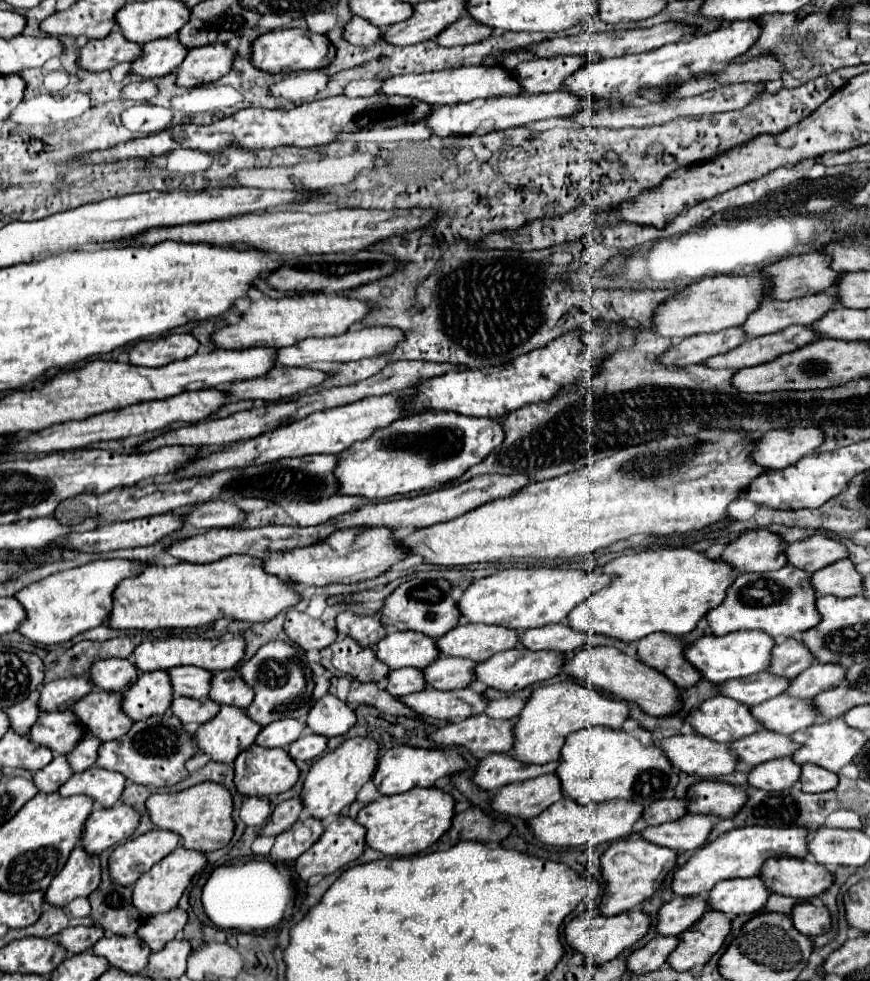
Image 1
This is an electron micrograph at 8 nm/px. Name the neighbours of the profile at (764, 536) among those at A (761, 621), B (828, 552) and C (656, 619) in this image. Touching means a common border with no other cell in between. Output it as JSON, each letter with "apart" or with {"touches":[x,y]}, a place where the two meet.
{"A":{"touches":[761,572]},"B":{"touches":[784,554]},"C":{"touches":[728,565]}}

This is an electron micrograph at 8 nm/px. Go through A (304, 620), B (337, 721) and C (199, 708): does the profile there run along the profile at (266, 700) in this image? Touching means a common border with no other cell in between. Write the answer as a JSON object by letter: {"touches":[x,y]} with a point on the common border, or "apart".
{"A":{"touches":[298,646]},"B":{"touches":[314,704]},"C":"apart"}

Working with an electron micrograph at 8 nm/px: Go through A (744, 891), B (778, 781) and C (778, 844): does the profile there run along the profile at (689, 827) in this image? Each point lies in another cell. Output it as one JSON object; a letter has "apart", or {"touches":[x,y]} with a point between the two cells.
{"A":"apart","B":"apart","C":{"touches":[703,845]}}

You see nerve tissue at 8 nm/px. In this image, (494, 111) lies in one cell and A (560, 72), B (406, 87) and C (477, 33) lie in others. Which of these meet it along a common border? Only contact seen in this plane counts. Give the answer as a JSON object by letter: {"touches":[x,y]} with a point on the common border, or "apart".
{"A":{"touches":[540,92]},"B":{"touches":[477,98]},"C":"apart"}

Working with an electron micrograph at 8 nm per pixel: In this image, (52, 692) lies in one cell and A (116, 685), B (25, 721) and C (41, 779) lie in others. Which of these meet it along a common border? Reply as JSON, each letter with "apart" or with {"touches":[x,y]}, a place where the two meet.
{"A":{"touches":[91,681]},"B":{"touches":[37,705]},"C":"apart"}

